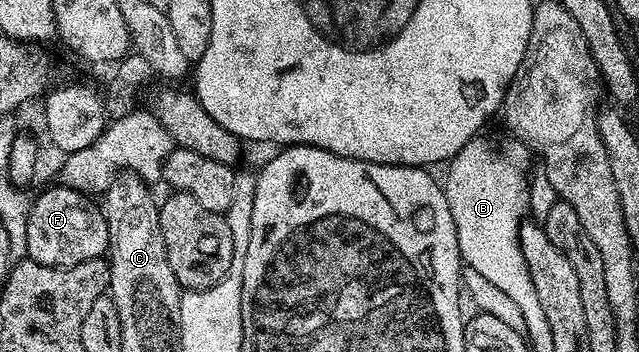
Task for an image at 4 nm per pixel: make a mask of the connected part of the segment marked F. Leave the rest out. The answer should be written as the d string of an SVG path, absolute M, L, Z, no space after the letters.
M55 184L30 202L27 220L27 252L42 266L75 266L84 260L103 257L109 251L110 237L105 213L86 203L85 193Z

